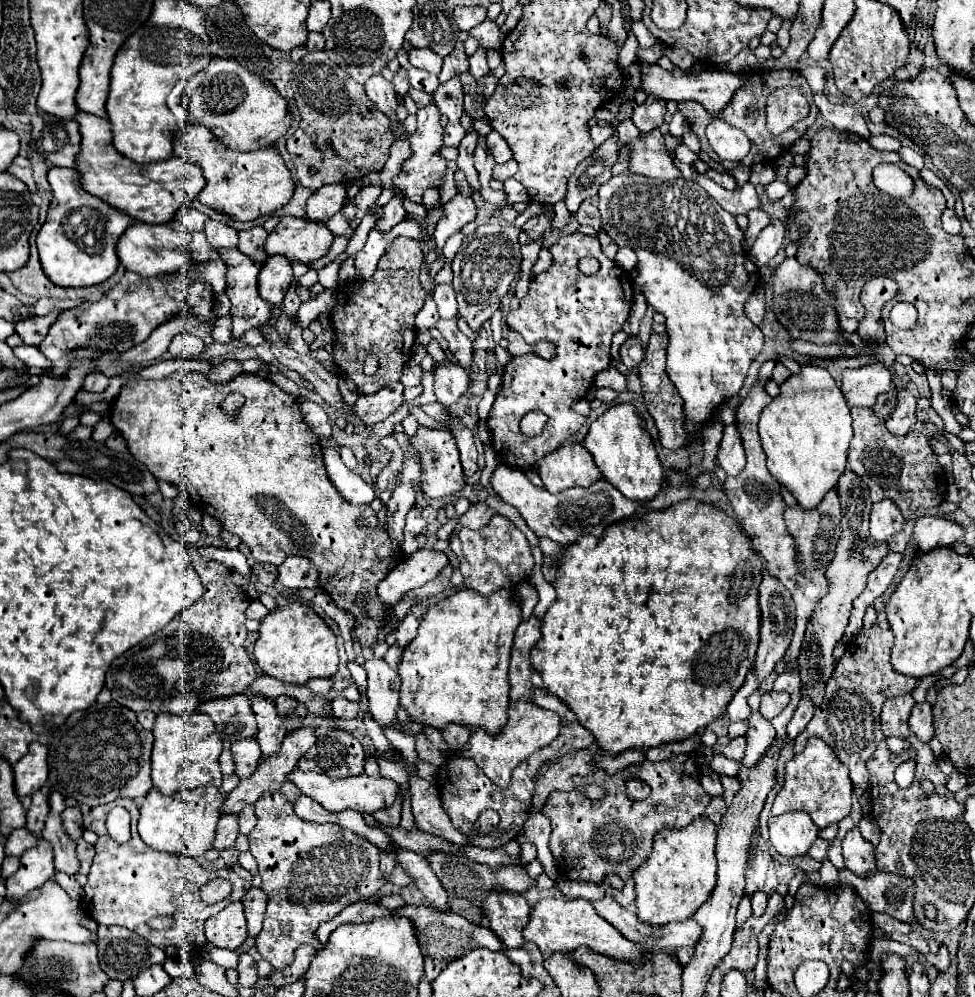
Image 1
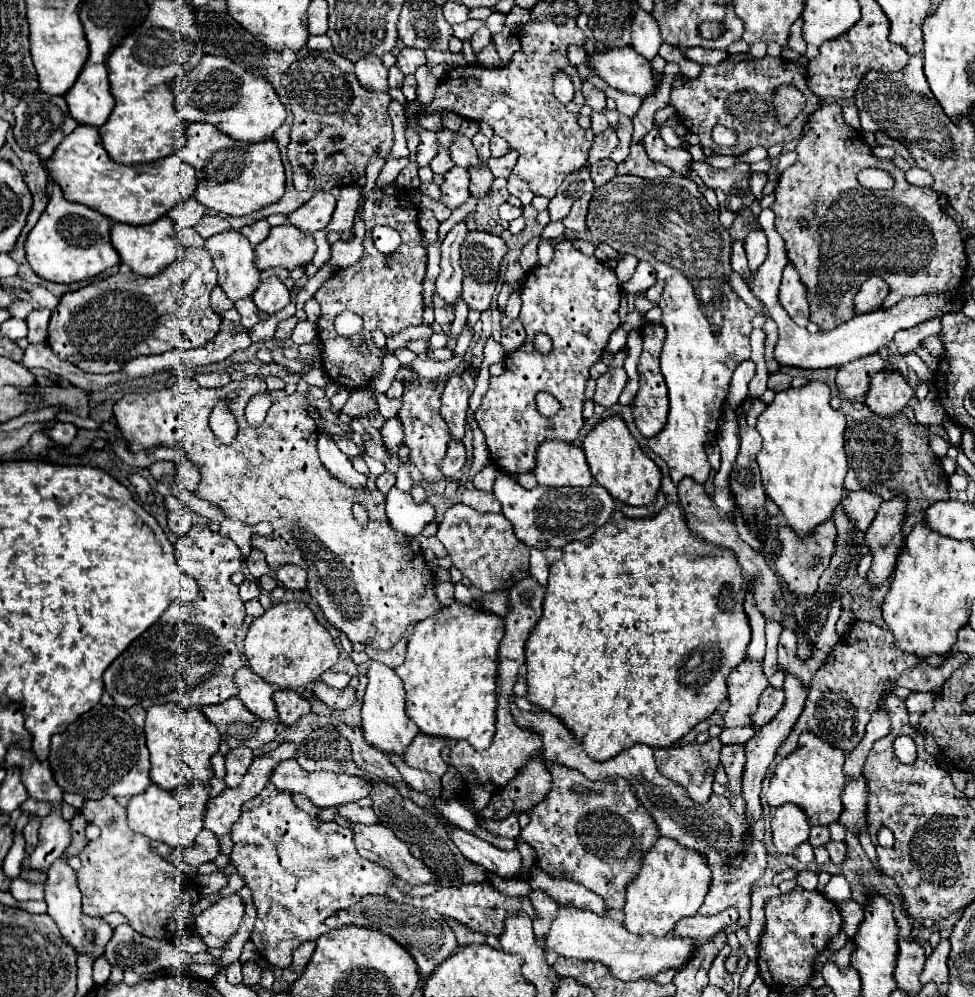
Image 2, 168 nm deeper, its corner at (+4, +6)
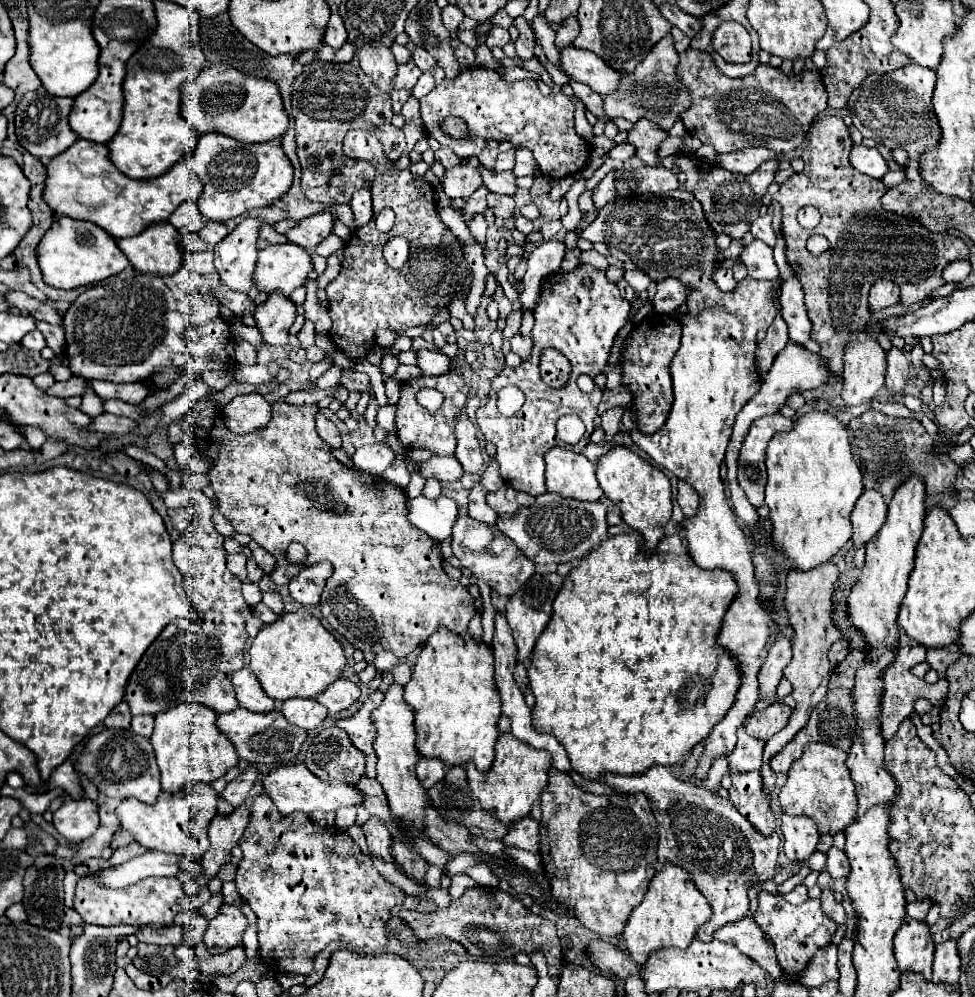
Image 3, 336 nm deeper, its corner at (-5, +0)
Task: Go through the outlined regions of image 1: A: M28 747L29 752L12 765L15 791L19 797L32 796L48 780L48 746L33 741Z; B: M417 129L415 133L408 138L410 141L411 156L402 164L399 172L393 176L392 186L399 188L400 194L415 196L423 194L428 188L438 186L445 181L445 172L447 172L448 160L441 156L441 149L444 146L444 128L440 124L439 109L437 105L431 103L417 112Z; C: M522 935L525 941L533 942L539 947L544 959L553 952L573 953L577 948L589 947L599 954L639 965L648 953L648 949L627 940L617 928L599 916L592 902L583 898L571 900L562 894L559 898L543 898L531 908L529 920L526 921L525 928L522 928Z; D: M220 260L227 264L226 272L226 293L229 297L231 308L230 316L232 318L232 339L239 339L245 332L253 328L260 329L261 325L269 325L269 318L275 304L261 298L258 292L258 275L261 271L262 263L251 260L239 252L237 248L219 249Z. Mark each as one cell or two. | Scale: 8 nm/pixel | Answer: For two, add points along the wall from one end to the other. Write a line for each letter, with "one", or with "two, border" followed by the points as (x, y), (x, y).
A: one
B: one
C: one
D: one

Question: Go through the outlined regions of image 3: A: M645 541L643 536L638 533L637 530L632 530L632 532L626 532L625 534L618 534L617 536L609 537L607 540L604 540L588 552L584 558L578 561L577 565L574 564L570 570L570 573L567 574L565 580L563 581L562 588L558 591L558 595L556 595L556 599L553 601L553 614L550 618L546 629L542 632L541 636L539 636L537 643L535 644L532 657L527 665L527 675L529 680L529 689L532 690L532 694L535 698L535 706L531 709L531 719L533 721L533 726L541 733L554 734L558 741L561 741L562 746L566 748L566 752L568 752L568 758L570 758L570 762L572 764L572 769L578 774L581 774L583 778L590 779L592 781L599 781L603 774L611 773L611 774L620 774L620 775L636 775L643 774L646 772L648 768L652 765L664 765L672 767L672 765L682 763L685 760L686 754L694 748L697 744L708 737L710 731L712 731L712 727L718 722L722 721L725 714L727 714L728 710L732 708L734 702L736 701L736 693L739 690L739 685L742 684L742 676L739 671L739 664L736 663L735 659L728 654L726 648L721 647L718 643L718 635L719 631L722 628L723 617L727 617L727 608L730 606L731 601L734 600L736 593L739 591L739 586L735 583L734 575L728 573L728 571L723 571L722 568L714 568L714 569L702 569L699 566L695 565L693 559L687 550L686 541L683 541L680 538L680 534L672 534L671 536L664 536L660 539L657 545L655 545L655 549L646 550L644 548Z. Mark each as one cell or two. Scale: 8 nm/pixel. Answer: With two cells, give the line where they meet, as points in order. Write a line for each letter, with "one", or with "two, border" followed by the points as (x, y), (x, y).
A: one

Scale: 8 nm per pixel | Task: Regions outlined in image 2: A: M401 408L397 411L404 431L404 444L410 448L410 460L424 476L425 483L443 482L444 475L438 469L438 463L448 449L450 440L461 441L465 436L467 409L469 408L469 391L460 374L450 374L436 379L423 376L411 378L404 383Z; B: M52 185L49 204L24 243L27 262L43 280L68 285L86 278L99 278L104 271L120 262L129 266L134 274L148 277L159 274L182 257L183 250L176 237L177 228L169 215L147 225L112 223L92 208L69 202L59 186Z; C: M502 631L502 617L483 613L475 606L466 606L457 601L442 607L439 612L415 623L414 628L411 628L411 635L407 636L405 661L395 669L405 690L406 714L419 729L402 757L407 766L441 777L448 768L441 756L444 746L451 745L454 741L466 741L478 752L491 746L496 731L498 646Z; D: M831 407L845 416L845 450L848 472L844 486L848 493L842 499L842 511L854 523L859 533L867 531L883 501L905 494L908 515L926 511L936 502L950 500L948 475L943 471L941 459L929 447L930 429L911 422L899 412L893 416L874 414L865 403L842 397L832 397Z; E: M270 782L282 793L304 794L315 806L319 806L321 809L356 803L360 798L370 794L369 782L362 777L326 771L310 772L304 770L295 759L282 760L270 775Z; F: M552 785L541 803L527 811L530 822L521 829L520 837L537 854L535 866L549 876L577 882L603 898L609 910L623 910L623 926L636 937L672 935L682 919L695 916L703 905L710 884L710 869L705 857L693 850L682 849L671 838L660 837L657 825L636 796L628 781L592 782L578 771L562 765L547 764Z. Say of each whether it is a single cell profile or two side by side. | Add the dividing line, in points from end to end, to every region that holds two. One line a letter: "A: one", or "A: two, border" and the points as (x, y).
A: two, border (450, 376), (440, 395), (438, 414), (445, 422), (448, 434), (452, 438)
B: two, border (112, 223), (109, 230), (109, 241), (118, 254), (120, 261)
C: two, border (419, 733), (422, 732), (427, 736), (442, 737), (452, 742)
D: two, border (848, 491), (867, 489), (884, 500)
E: one
F: two, border (660, 837), (644, 854), (640, 869), (626, 886), (623, 909)

